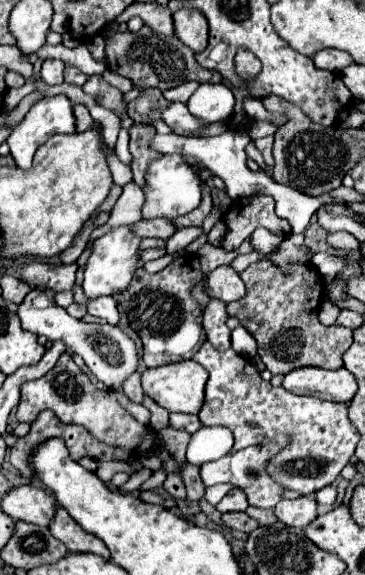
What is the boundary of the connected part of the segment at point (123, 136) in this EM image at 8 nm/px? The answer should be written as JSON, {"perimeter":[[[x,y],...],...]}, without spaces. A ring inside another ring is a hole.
{"perimeter":[[[122,128],[122,130],[120,130],[114,152],[116,152],[116,156],[118,156],[124,164],[132,166],[132,154],[130,154],[130,150],[128,150],[128,130],[126,130],[126,128]]]}

